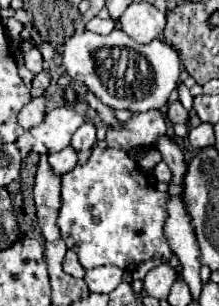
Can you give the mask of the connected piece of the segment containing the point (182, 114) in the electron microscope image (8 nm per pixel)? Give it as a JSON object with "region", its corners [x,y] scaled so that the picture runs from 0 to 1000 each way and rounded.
{"region":[[[799,330],[799,337],[781,337],[781,343],[772,343],[763,382],[781,389],[781,402],[790,402],[790,408],[808,408],[808,402],[854,408],[854,402],[863,402],[863,363],[854,363],[817,330]]]}

